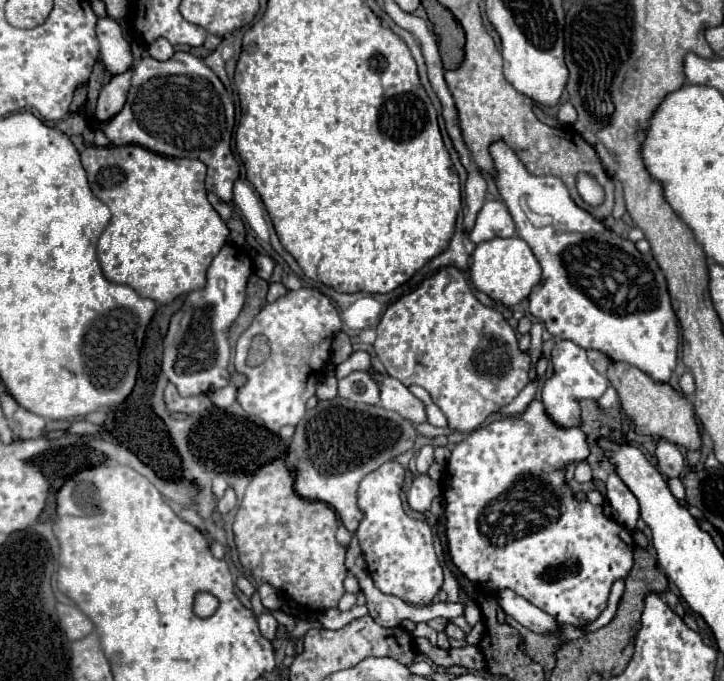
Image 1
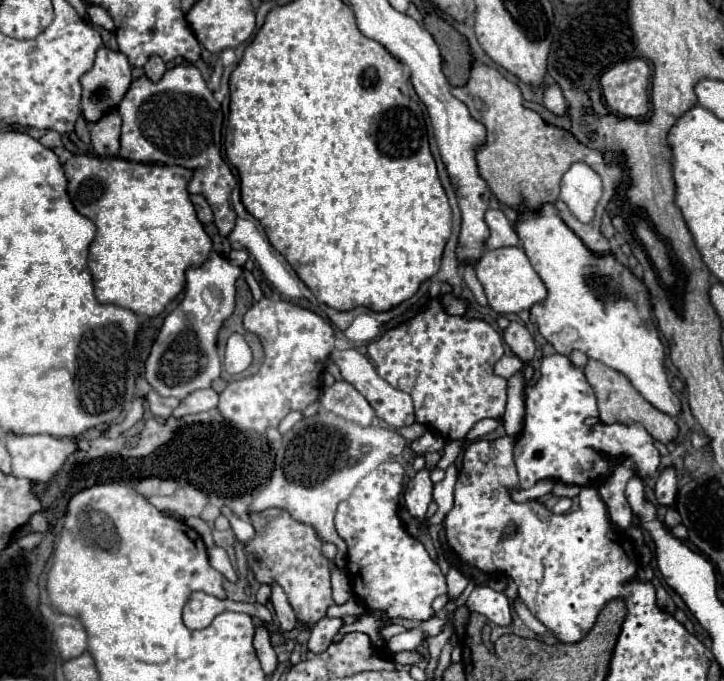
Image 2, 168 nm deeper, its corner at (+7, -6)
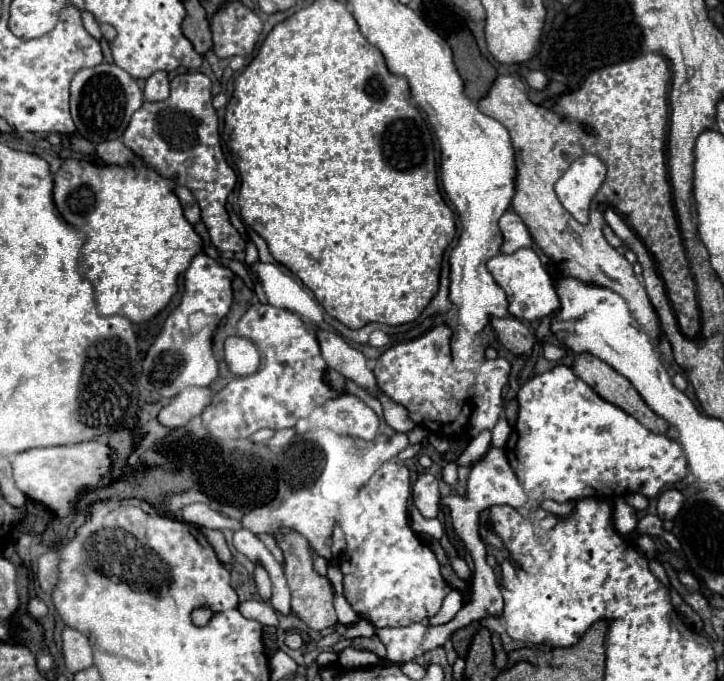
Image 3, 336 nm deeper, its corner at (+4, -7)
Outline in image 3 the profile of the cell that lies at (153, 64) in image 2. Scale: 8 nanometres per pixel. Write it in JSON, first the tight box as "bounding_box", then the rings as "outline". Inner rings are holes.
{"bounding_box":[145,71,169,101],"outline":[[[155,71],[147,83],[145,83],[145,99],[147,101],[163,101],[165,97],[169,97],[169,79],[165,71]]]}

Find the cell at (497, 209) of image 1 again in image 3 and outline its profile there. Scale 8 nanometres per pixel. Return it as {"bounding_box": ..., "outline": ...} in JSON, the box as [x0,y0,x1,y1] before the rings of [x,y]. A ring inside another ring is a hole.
{"bounding_box":[499,211,531,253],"outline":[[[507,211],[499,219],[499,229],[503,233],[501,253],[515,253],[521,247],[531,247],[531,235],[529,235],[527,227],[523,225],[523,221],[515,213]]]}

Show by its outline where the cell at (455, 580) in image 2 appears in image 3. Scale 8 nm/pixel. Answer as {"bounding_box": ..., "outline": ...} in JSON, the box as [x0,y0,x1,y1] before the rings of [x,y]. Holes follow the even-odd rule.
{"bounding_box":[451,557,471,581],"outline":[[[461,557],[451,559],[451,567],[453,567],[453,571],[459,575],[459,579],[463,579],[463,581],[469,581],[469,579],[471,579],[471,571],[469,571],[465,559],[461,559]]]}

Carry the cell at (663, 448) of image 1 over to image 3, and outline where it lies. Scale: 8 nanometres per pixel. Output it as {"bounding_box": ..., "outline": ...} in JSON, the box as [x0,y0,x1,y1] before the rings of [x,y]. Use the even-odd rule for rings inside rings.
{"bounding_box":[657,489,683,521],"outline":[[[667,489],[657,499],[657,513],[663,521],[665,519],[675,519],[681,505],[683,505],[683,495],[677,489]]]}

